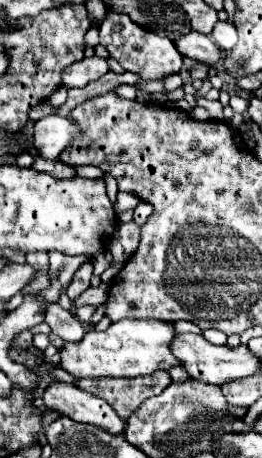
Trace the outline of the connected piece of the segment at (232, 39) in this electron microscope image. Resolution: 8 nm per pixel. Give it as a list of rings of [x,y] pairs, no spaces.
[[[219,21],[215,25],[215,29],[211,31],[211,39],[223,49],[223,51],[231,51],[237,43],[237,31],[233,27],[233,23],[227,21]]]

